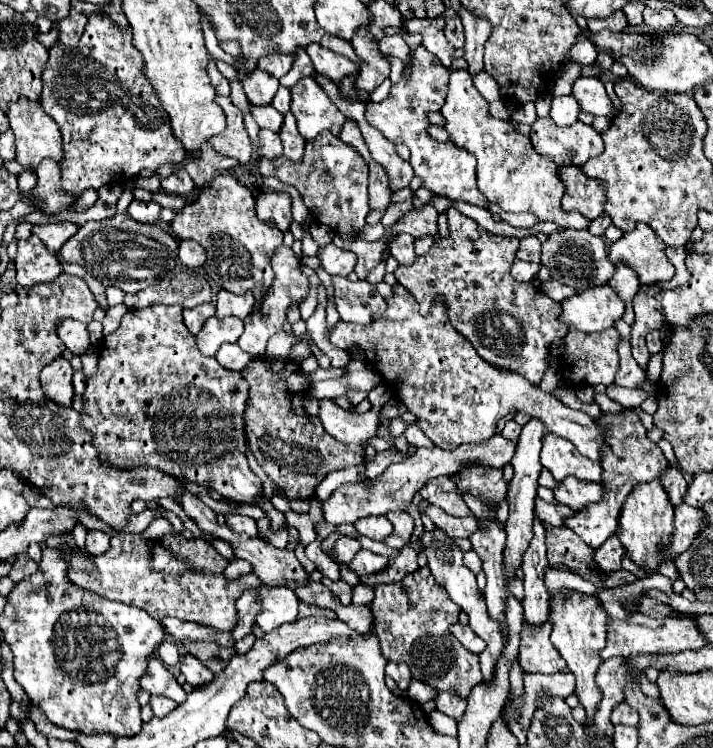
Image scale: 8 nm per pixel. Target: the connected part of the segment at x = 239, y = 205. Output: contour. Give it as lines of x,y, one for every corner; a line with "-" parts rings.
218,175
210,187
200,189
198,197
174,217
170,233
176,239
192,239
204,247
208,255
206,263
212,263
212,271
206,271
206,275
216,287
232,293
244,293
250,289
258,303
272,285
274,273
270,259
276,247
282,245
282,231
256,219
254,195
232,175

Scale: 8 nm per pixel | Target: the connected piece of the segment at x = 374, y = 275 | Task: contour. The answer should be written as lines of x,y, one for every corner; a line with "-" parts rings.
384,251
382,253
382,259
380,259
380,263
374,267
374,271
370,271
370,275
366,277
366,281
368,283
378,283
378,281
382,281
384,279
384,273
386,273
386,261
388,261
388,257
391,254
388,251

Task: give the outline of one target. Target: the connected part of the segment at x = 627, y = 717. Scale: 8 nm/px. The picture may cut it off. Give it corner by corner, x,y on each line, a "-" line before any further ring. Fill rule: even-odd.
620,703
618,707
614,707
612,711
612,723
614,725
630,725
630,727
638,727
638,713
628,705
628,703

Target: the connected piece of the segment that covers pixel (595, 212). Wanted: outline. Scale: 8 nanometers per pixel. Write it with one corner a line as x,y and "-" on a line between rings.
562,167
560,177
566,183
564,205
568,209
576,209
588,219
596,219
598,215
602,215
606,195
600,183
586,177
580,167

